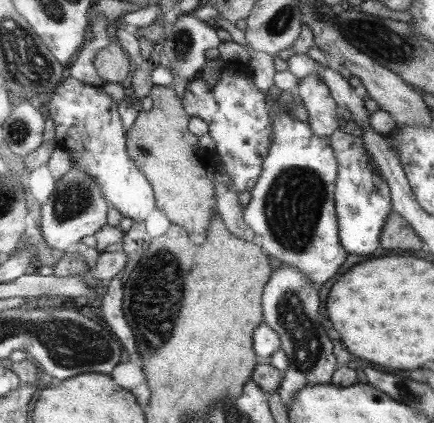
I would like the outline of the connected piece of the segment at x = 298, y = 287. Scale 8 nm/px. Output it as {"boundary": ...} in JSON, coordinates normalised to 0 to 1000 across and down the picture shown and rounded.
{"boundary":[[[650,622],[638,638],[627,641],[627,657],[618,664],[615,678],[608,686],[608,764],[641,787],[647,823],[661,835],[666,863],[641,922],[647,948],[657,960],[664,960],[664,953],[677,943],[682,924],[728,908],[756,908],[776,877],[774,846],[770,846],[770,832],[765,832],[765,809],[751,794],[742,766],[728,761],[728,742],[737,733],[737,719],[742,719],[742,709],[737,709],[730,676],[682,626]]]}

